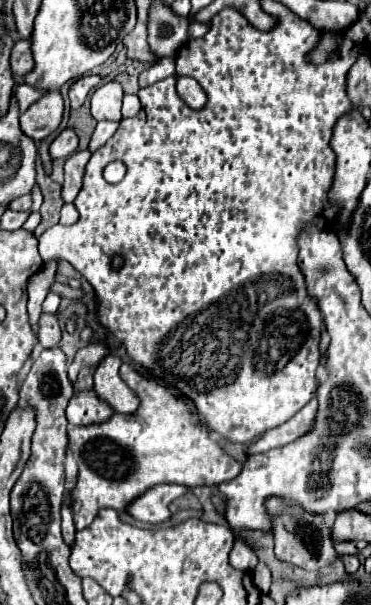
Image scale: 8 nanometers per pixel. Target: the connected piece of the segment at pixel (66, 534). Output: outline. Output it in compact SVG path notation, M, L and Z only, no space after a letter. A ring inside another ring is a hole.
M65 500L65 506L63 506L61 514L63 514L63 524L61 524L63 540L67 542L69 548L73 548L73 544L75 544L75 526L73 526L73 518L71 518L71 512L69 512L69 500Z

